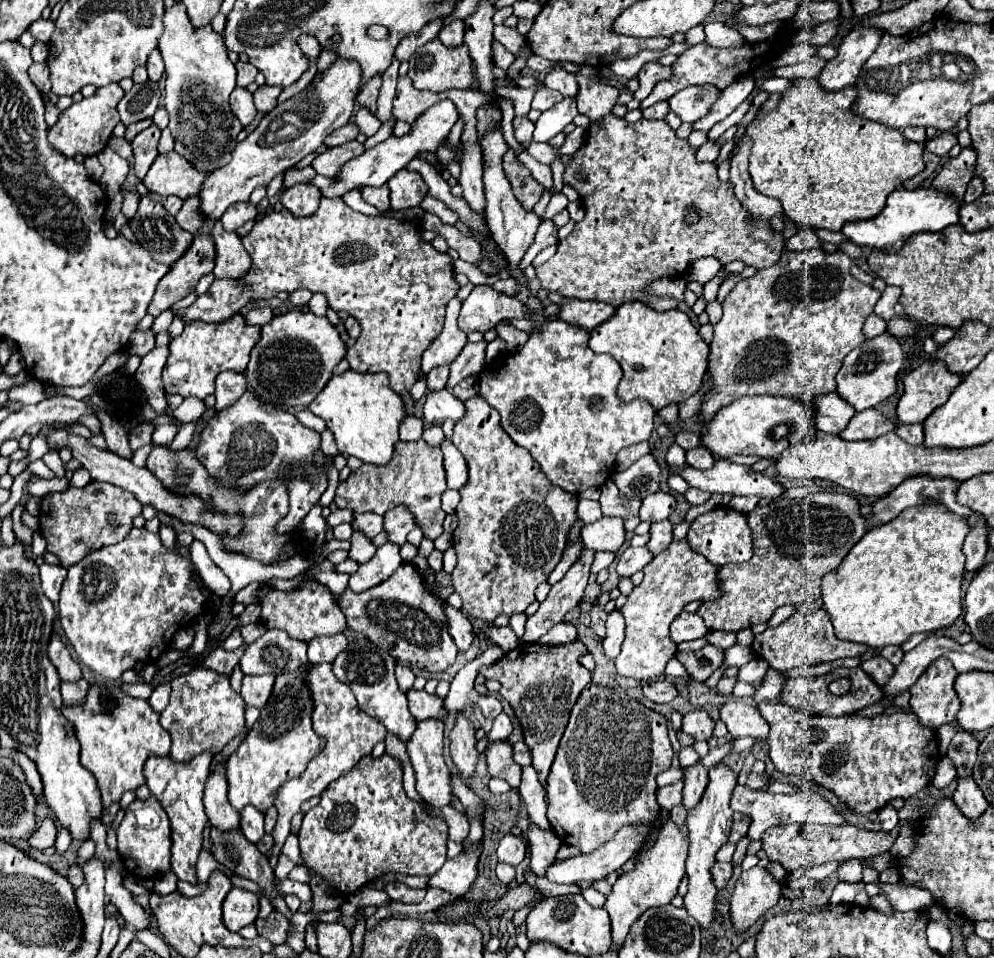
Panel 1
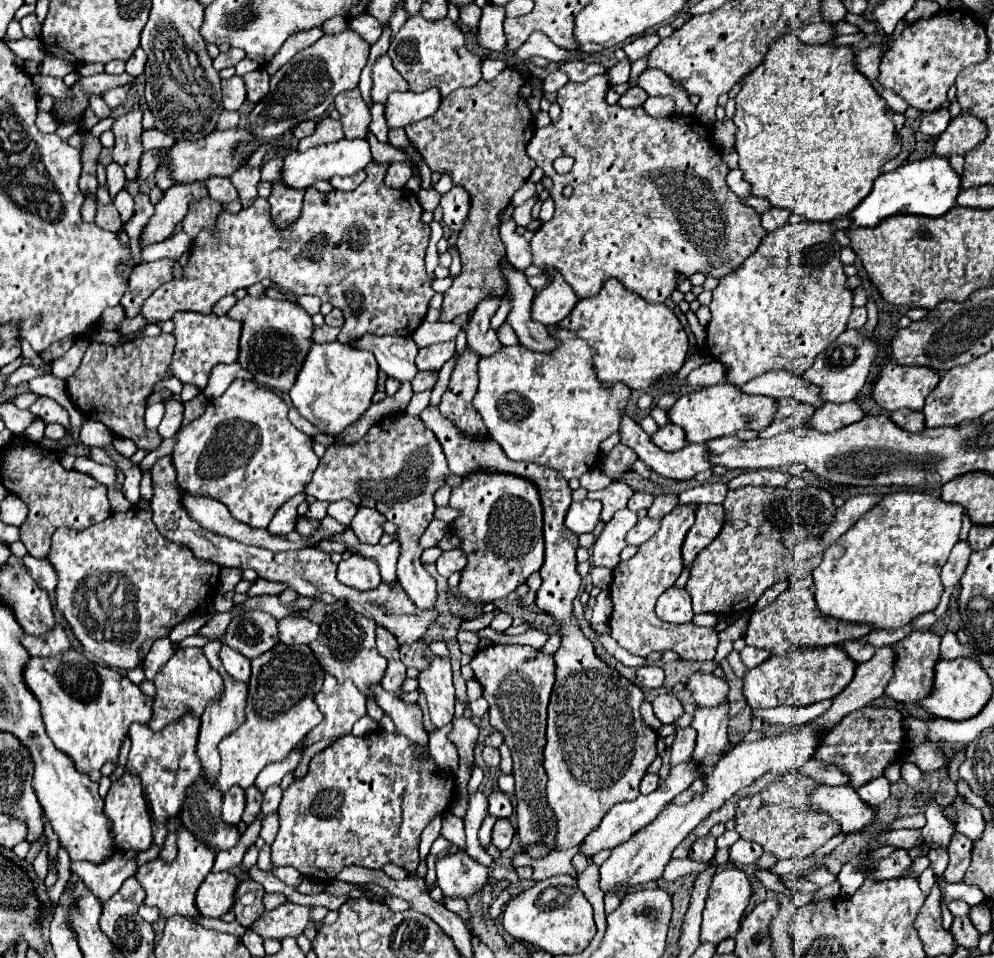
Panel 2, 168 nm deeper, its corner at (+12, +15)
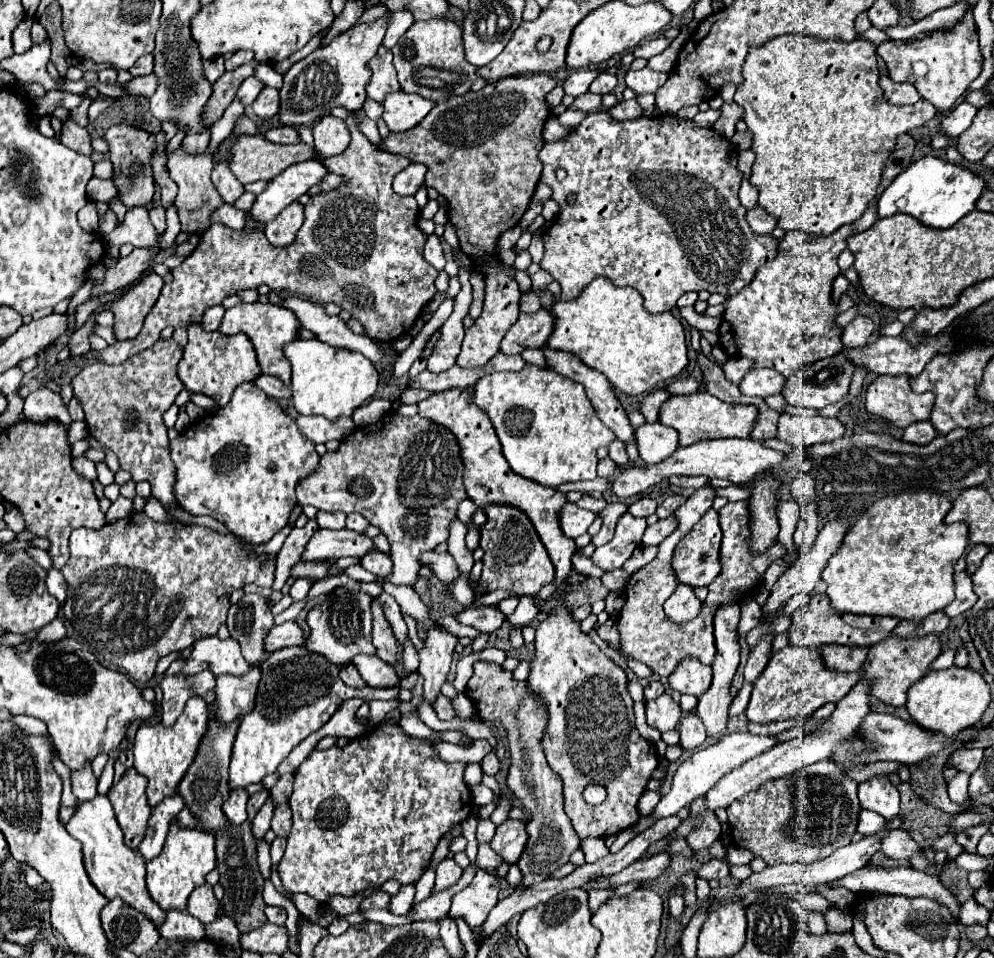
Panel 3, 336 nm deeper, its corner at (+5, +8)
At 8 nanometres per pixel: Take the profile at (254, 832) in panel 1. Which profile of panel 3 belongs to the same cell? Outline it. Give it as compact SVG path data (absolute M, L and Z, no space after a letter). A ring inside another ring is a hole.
M244 789L230 791L230 797L222 803L222 809L228 821L232 821L234 825L240 825L246 821L246 801L248 801L248 793Z

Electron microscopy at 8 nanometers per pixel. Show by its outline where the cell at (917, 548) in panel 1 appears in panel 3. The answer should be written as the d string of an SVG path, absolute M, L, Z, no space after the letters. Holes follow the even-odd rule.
M926 491L888 495L872 503L848 529L842 539L842 547L828 559L828 565L822 573L826 595L830 597L832 607L844 613L890 615L910 621L922 621L934 611L942 611L954 599L954 563L964 555L968 545L966 525L944 523L950 507L952 503L948 497Z

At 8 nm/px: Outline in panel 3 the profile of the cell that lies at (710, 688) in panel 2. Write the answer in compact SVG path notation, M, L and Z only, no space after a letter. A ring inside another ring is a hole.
M684 659L676 665L676 671L672 671L668 677L668 683L680 693L692 693L700 697L712 683L712 671L698 659Z

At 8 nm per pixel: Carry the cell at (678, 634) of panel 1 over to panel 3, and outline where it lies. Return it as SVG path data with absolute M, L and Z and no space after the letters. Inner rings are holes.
M678 585L676 591L666 599L664 603L664 611L666 615L676 621L676 623L684 623L694 619L700 613L700 601L694 595L694 589L688 585Z

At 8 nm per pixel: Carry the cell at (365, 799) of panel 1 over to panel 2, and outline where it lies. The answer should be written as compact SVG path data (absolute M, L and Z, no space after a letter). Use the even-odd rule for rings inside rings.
M379 728L377 732L371 732L369 736L353 736L353 734L347 734L339 740L335 740L329 748L325 748L323 752L315 754L309 762L309 772L303 780L297 780L293 782L285 792L283 792L283 800L279 804L279 832L277 832L277 838L275 842L271 844L271 858L273 858L273 864L275 866L293 866L297 868L305 878L311 878L311 880L319 880L319 882L331 882L337 878L337 874L345 868L345 866L351 866L351 864L357 864L357 866L365 866L365 868L375 868L379 870L381 866L385 864L397 864L401 866L403 870L407 870L409 874L413 874L417 870L417 864L419 864L419 838L421 838L421 832L425 830L425 826L431 822L431 818L439 812L445 812L453 800L453 794L455 794L455 778L451 774L445 774L437 768L437 764L433 762L431 756L427 758L421 758L421 752L417 748L413 748L413 744L409 744L409 740L401 734L389 734L385 732L383 728Z

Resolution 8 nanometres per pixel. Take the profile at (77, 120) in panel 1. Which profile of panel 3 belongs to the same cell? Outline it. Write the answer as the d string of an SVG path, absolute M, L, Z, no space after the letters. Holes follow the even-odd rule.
M144 75L144 77L134 77L128 85L124 85L130 93L134 95L144 95L150 97L156 91L156 77L154 75Z

